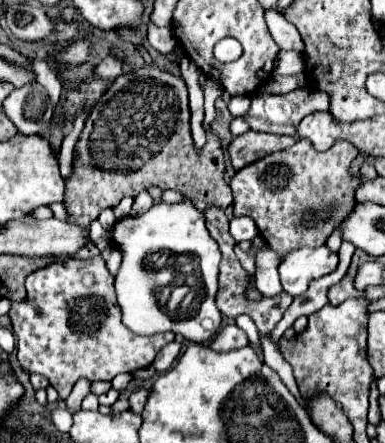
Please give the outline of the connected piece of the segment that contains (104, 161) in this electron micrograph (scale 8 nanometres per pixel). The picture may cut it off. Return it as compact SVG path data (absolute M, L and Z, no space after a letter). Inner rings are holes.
M157 67L133 69L119 75L93 105L75 145L75 169L65 183L65 207L71 213L71 223L87 229L105 207L115 207L127 195L137 197L151 185L189 195L201 211L207 207L227 209L231 205L231 189L223 179L223 143L209 129L207 143L197 149L189 119L187 85L181 77Z

